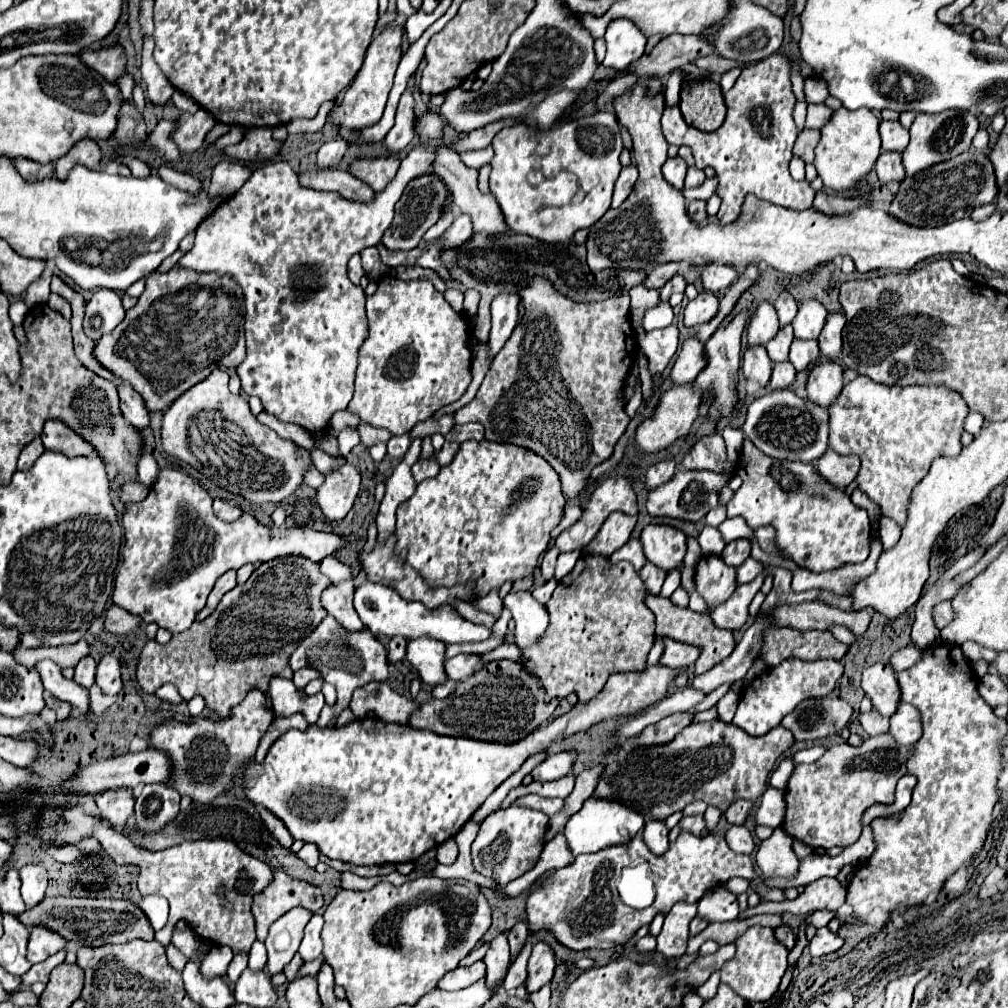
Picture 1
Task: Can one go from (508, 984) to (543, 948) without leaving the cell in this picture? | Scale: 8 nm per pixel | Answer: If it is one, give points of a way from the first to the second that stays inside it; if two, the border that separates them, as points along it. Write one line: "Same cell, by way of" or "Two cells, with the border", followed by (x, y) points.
Two cells, with the border (524, 984), (524, 978), (527, 978), (527, 961), (530, 957), (531, 951), (533, 950), (533, 944)

